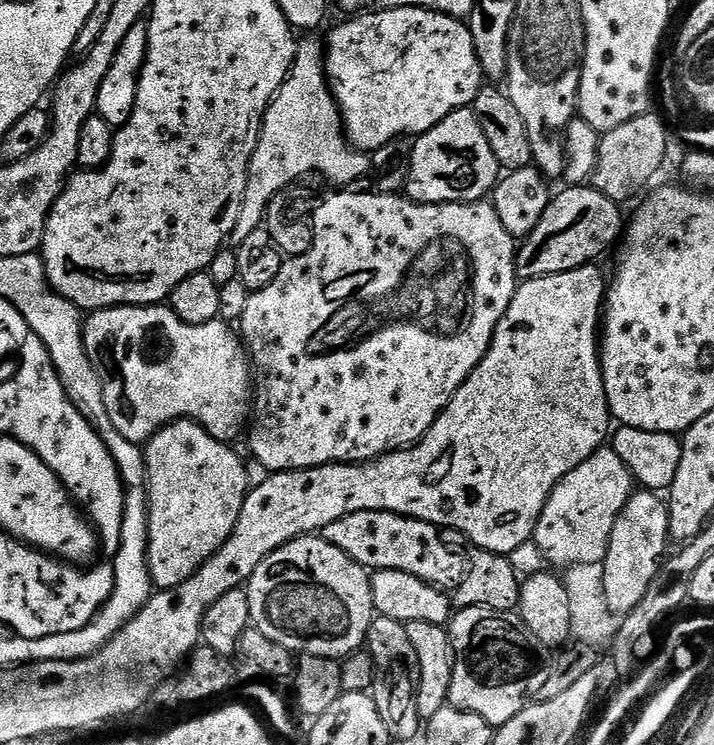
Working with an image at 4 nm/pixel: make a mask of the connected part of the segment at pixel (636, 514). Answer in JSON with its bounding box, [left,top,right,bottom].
[603,491,670,618]

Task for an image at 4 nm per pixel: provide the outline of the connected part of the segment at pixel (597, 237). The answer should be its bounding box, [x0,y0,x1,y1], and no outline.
[516,186,622,281]

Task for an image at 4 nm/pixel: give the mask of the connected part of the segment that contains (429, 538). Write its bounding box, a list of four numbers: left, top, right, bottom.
[318,512,466,590]

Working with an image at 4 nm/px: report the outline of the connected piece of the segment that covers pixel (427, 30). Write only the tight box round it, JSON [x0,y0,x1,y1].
[324,6,486,154]

